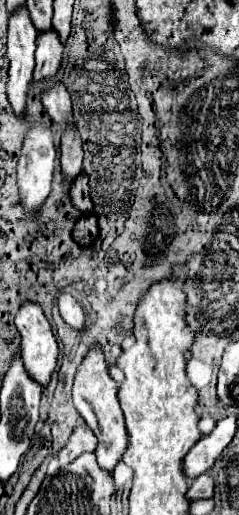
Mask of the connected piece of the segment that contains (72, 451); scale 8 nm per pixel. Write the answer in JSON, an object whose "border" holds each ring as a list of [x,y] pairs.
{"border":[[[80,423],[74,427],[68,443],[60,449],[58,453],[58,463],[60,467],[66,467],[68,463],[72,463],[72,459],[76,459],[78,455],[82,455],[84,451],[94,451],[96,449],[96,435],[92,433],[92,429],[86,423]]]}

